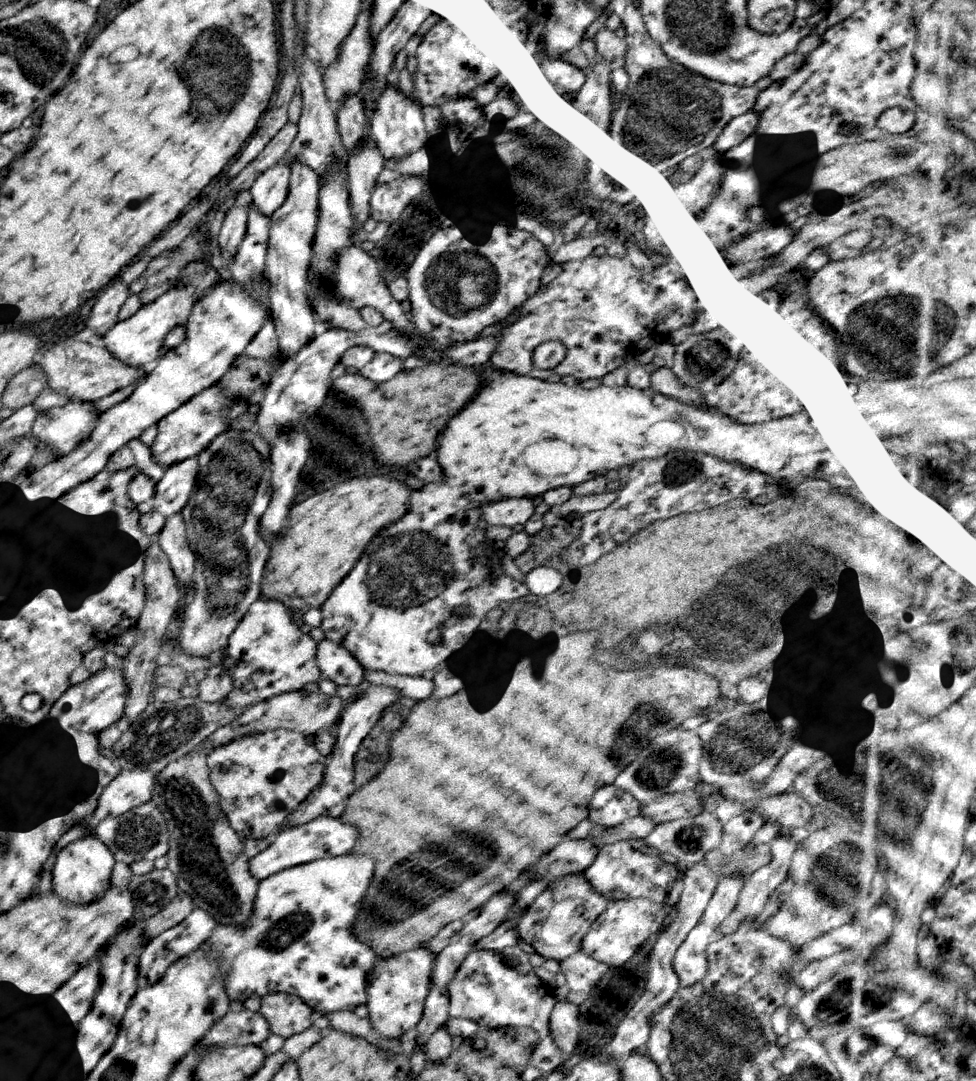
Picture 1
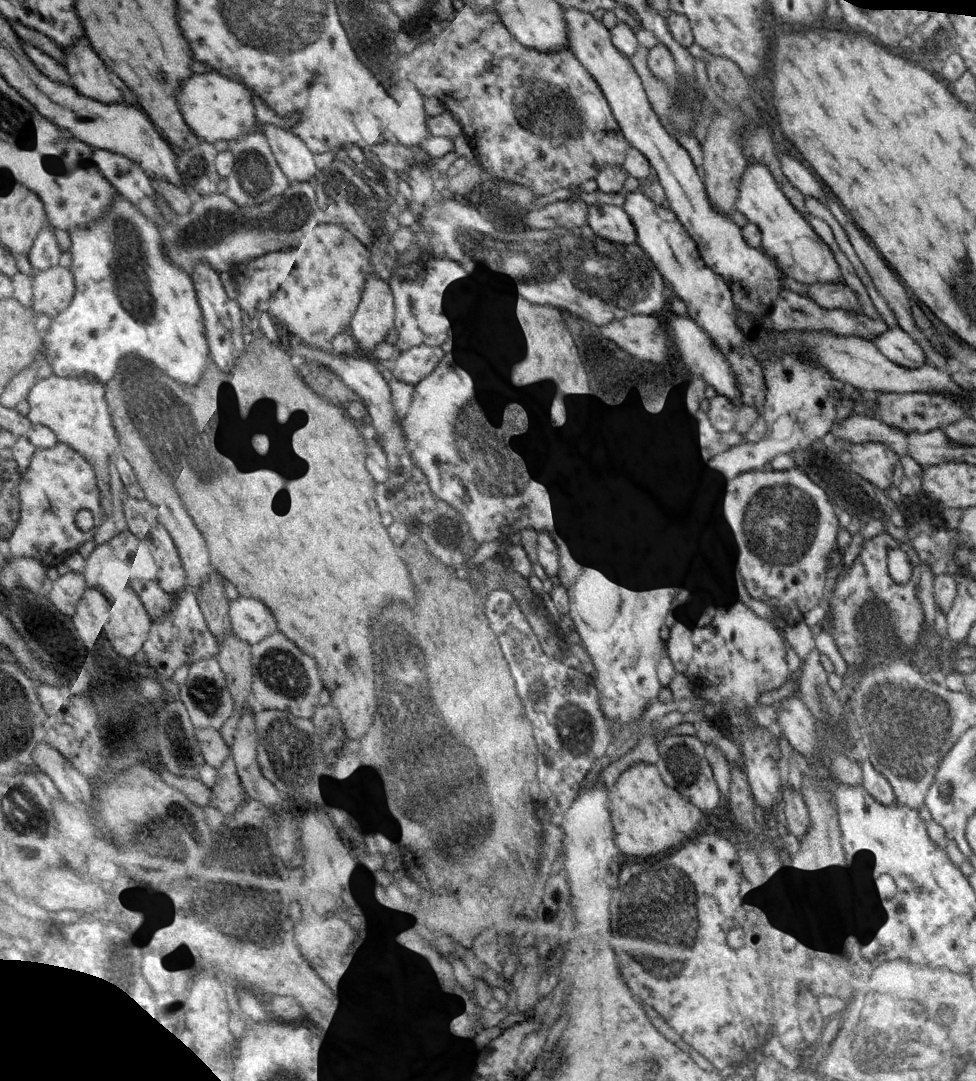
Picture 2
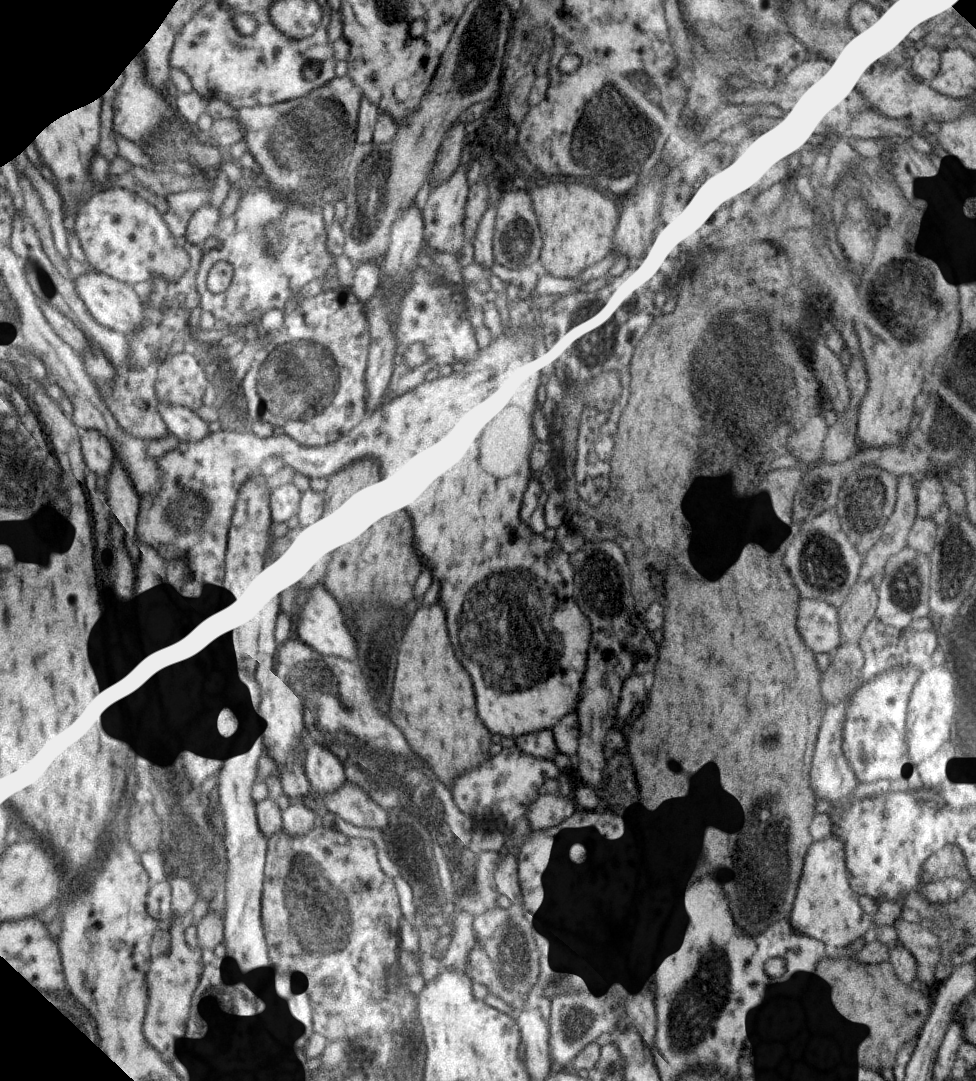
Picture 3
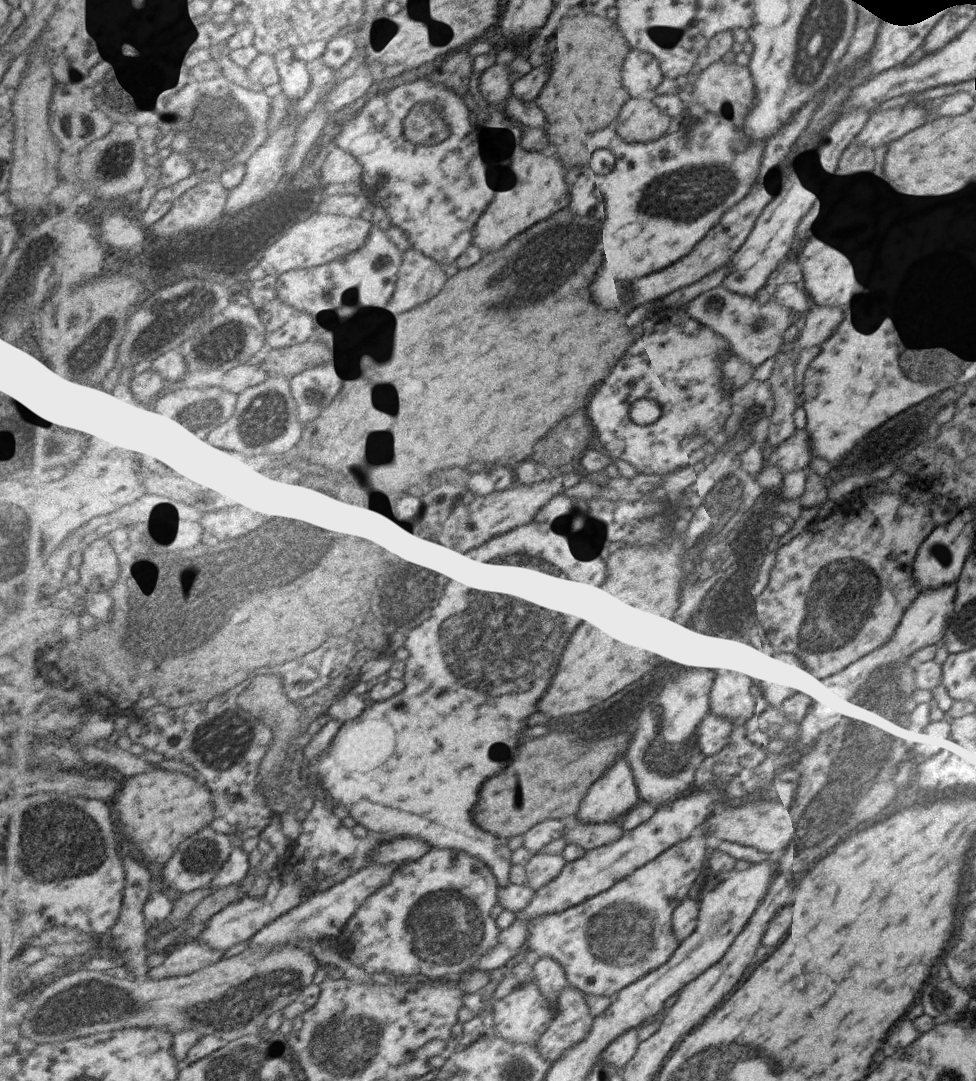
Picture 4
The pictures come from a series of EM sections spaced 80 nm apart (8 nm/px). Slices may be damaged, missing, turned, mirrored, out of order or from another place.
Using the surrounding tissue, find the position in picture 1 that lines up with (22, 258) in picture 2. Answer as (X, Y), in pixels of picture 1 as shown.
(256, 1051)

